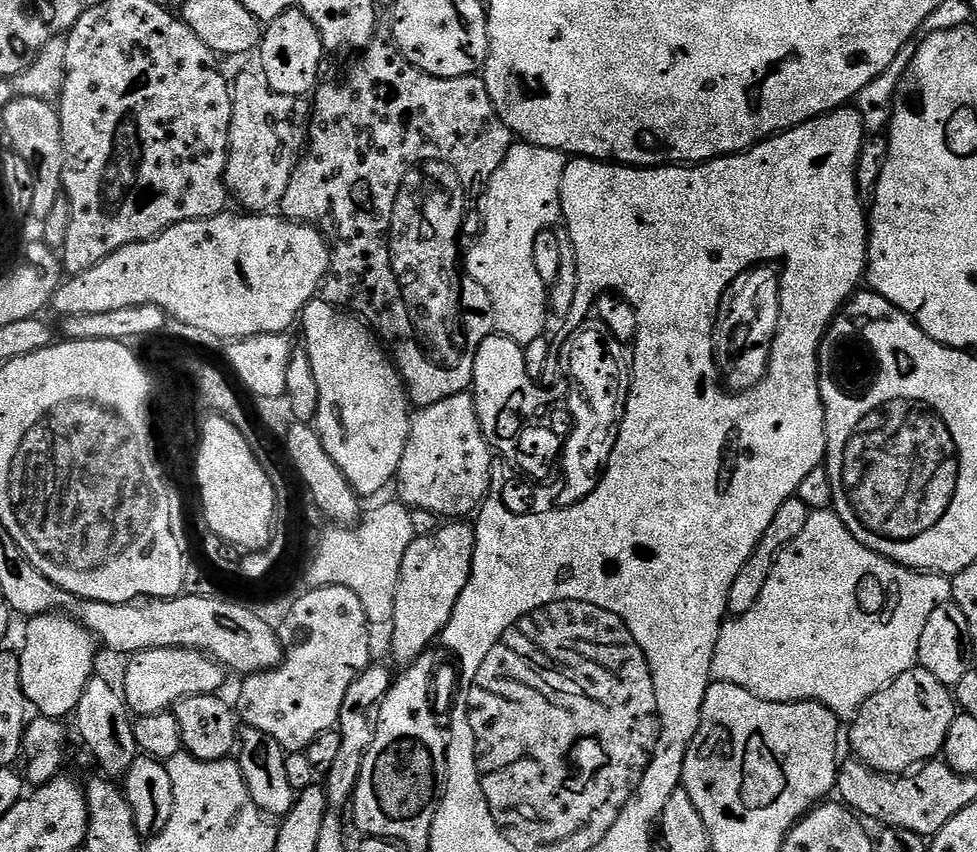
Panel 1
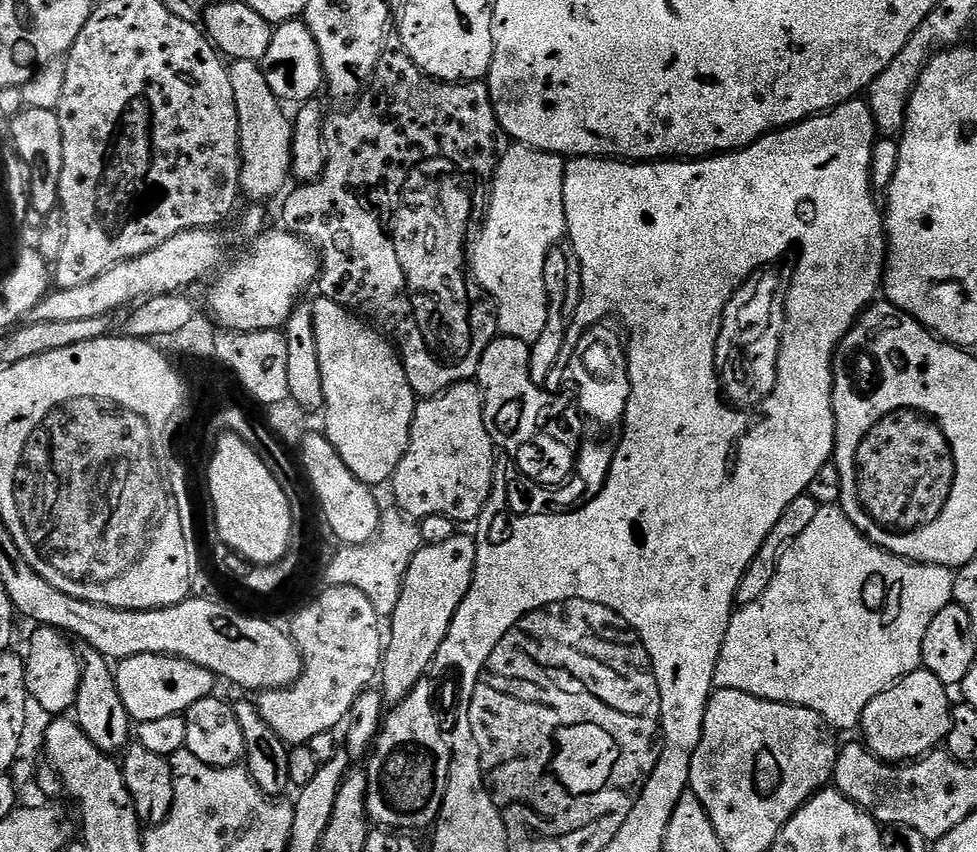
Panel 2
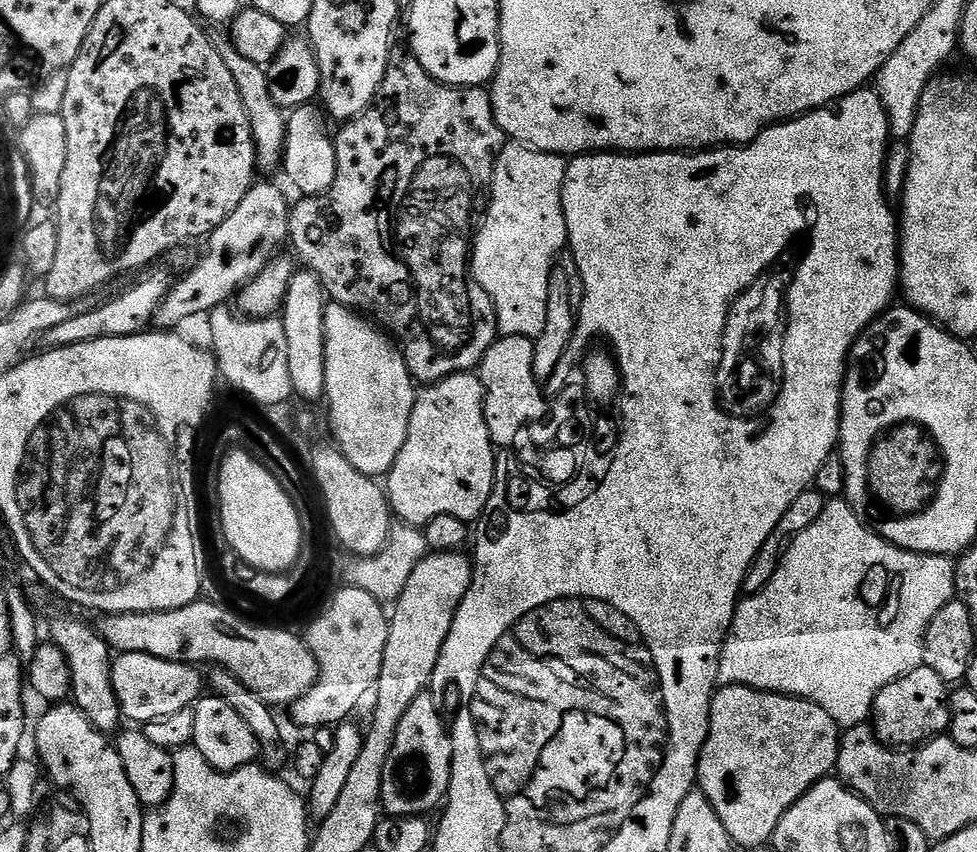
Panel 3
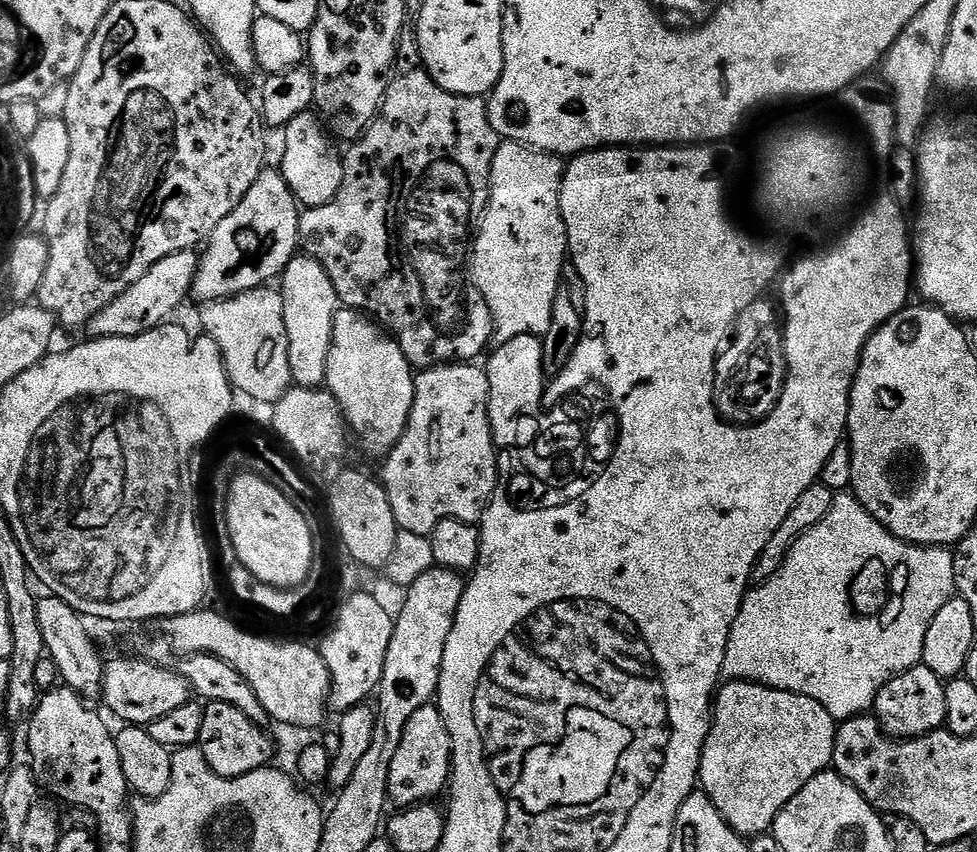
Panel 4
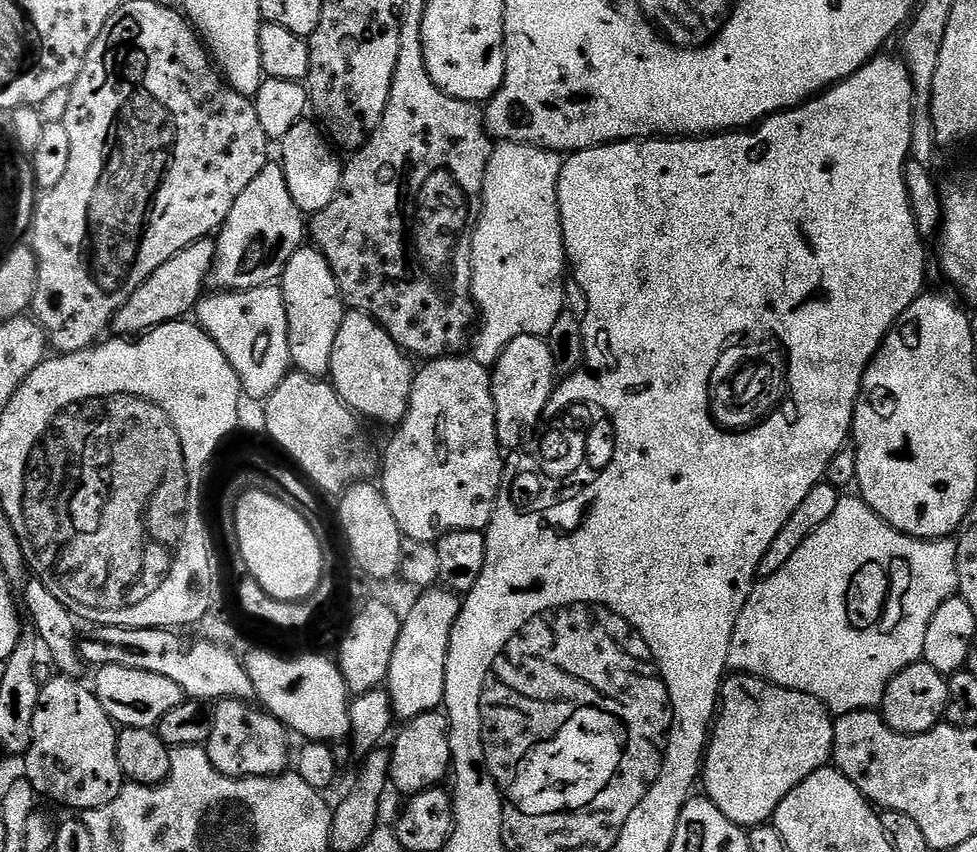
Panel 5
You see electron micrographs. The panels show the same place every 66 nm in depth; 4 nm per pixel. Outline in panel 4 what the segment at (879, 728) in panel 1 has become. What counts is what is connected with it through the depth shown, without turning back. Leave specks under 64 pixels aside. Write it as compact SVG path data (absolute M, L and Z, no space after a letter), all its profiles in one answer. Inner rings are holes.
M917 666L901 676L895 676L876 696L874 715L880 727L893 738L911 740L917 736L925 736L927 732L935 732L945 727L946 714L945 681L926 667Z

